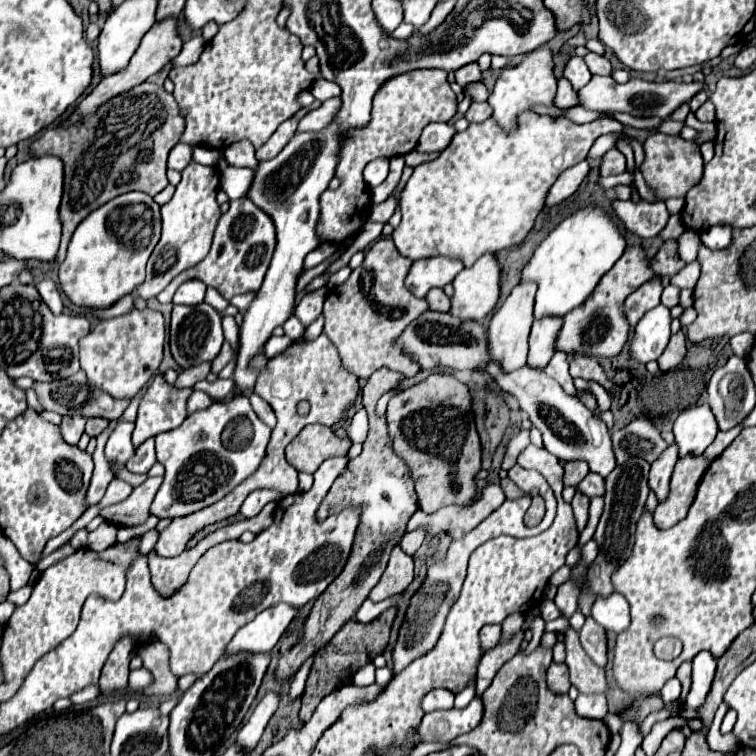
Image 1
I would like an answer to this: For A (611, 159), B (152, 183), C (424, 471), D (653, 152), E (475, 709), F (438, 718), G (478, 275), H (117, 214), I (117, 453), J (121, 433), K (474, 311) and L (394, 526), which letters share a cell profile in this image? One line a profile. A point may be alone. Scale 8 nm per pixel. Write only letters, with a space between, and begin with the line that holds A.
A
B
C
D
E F
G K
H
I J
L

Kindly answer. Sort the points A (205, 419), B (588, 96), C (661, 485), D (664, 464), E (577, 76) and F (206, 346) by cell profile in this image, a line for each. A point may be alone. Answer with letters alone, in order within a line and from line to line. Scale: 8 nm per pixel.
A
B
C D
E
F

